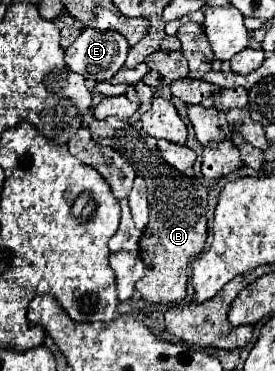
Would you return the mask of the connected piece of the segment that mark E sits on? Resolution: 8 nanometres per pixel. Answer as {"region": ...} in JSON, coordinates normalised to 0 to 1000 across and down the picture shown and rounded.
{"region":[[[305,78],[240,132],[233,164],[327,218],[400,218],[451,175],[465,132],[465,111],[429,84]]]}

